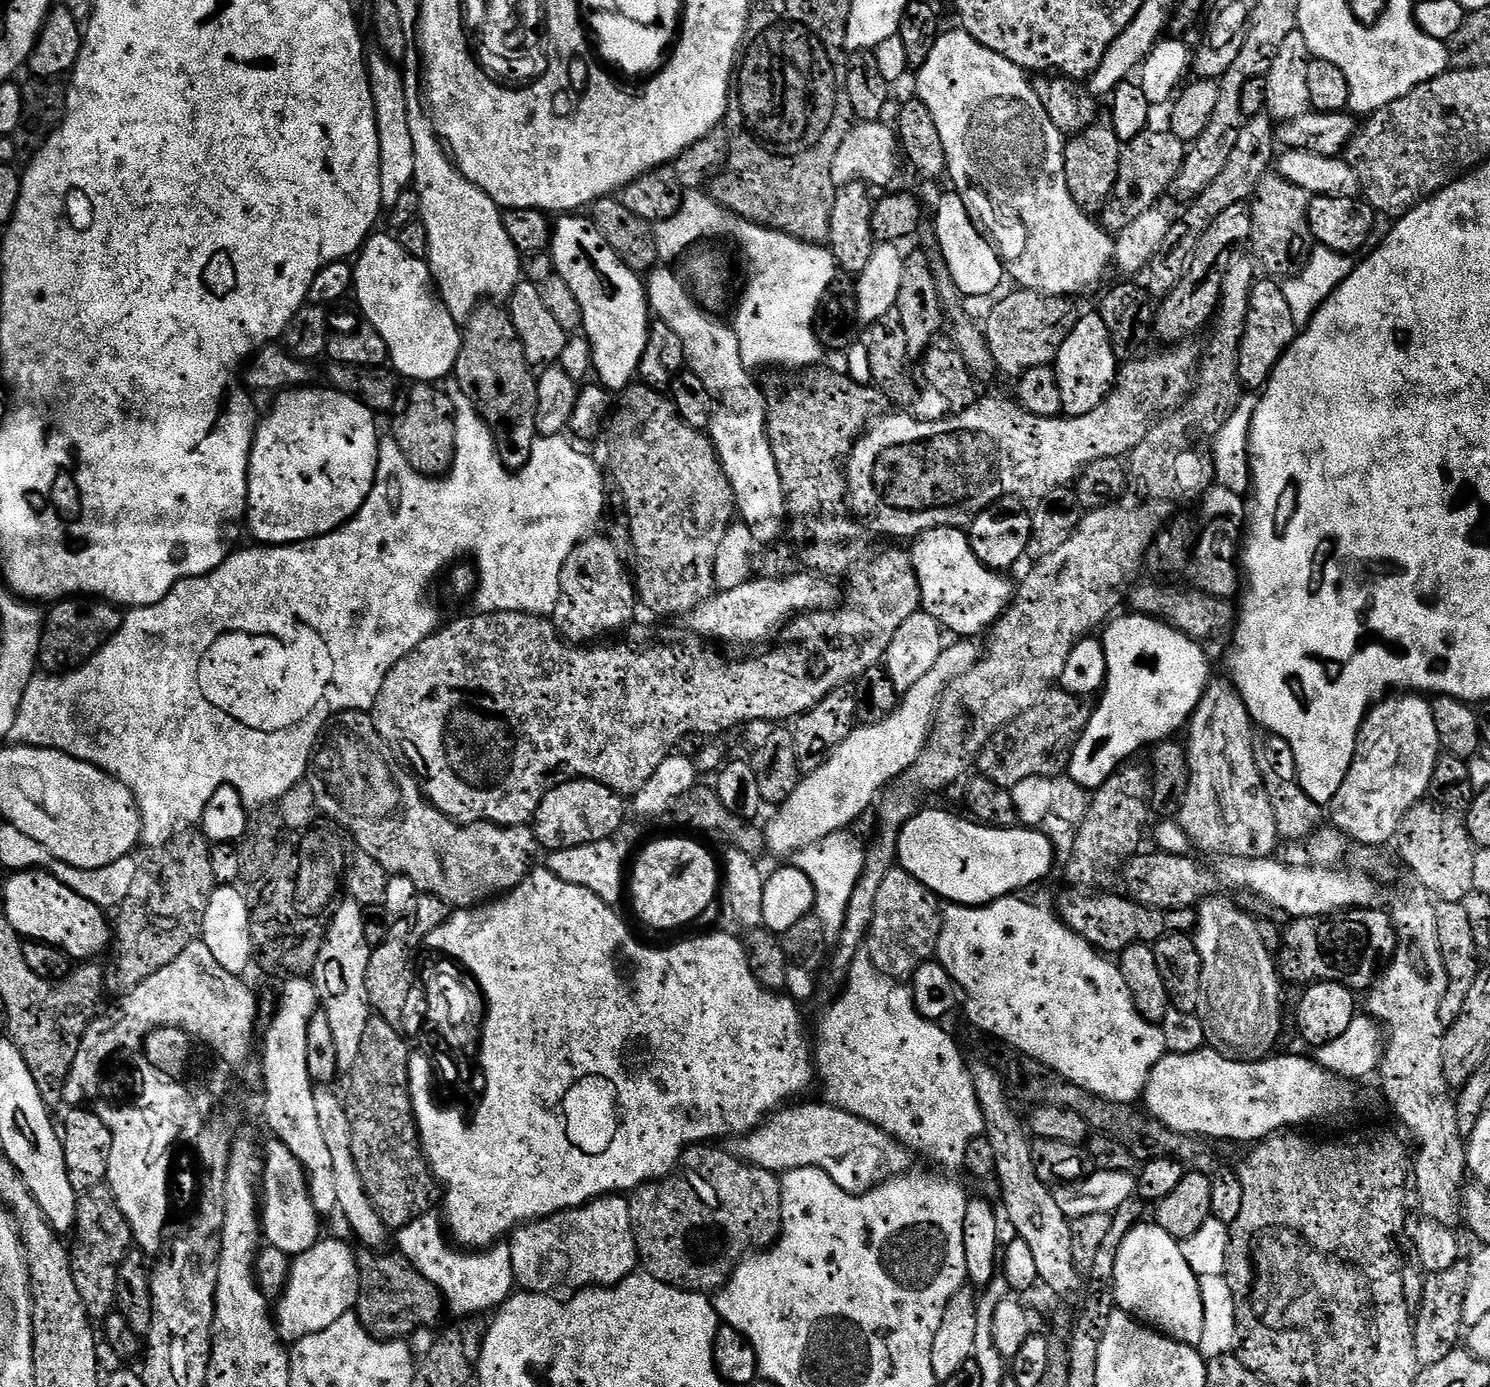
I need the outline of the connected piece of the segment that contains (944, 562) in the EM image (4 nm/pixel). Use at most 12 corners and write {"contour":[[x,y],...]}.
{"contour":[[967,533],[913,541],[921,609],[958,638],[992,627],[1015,595]]}

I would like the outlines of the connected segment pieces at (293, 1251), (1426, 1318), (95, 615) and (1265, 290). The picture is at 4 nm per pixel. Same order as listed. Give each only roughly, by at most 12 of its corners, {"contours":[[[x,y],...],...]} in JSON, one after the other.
{"contours":[[[263,1145],[262,1236],[290,1258],[322,1238],[302,1162]],[[1471,1263],[1431,1273],[1414,1316],[1416,1357],[1442,1362],[1465,1331]],[[99,598],[47,609],[39,667],[81,668],[124,624]],[[1275,279],[1248,299],[1240,383],[1263,389],[1298,335]]]}

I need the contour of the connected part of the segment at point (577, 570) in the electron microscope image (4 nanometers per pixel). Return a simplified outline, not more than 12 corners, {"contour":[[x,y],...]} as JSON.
{"contour":[[606,535],[566,558],[550,619],[588,646],[635,618],[633,573]]}

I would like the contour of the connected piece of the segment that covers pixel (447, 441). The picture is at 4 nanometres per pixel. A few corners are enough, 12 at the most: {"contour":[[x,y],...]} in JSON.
{"contour":[[420,382],[394,438],[414,470],[440,478],[456,457],[456,405]]}

